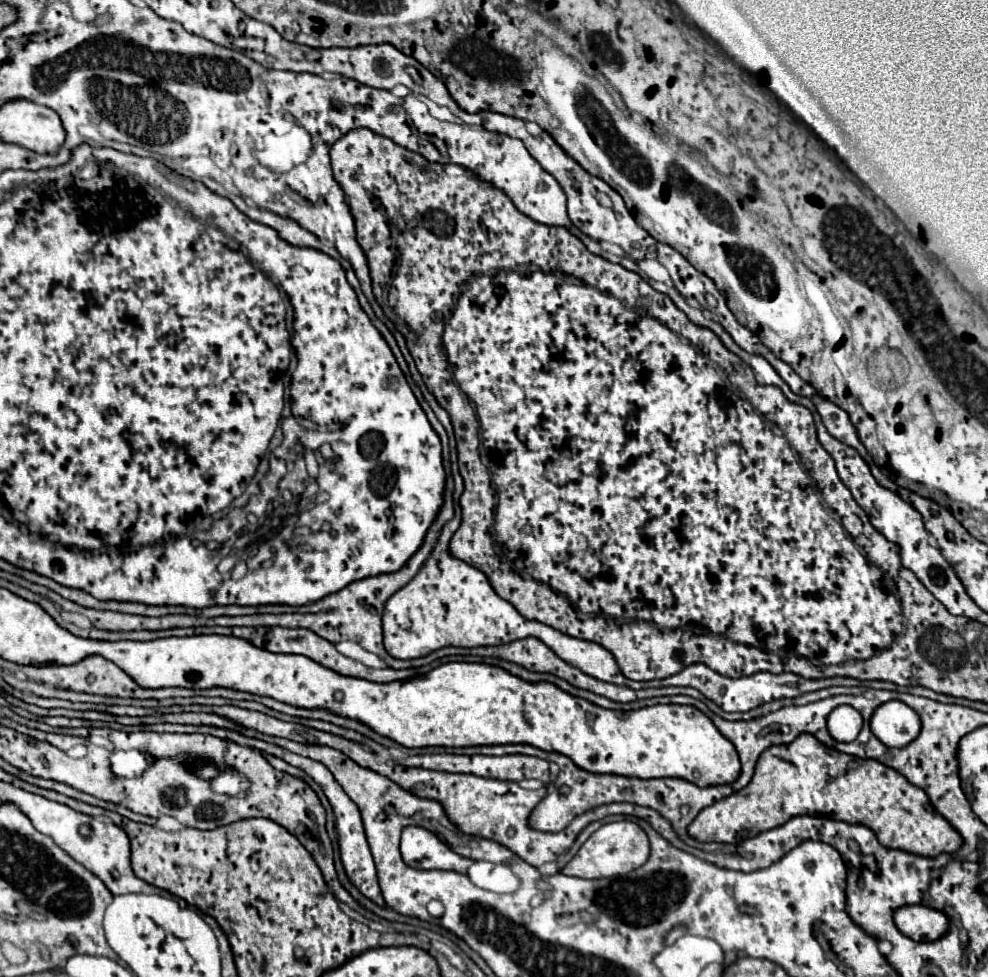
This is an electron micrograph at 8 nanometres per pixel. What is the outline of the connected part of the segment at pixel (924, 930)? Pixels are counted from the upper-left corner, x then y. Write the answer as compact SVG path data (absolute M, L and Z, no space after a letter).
M907 905L897 909L895 925L913 941L937 941L949 931L949 919L945 913L925 905Z

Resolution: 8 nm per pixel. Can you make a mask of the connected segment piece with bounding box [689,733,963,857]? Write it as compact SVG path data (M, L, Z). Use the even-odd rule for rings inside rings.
M803 733L789 745L775 745L761 753L753 779L745 789L733 793L709 807L705 807L695 821L689 825L689 835L697 841L721 841L721 843L735 843L749 837L757 837L763 831L775 829L785 825L789 819L799 815L821 815L829 819L841 819L845 823L859 823L869 827L879 843L889 849L899 849L907 853L915 853L921 857L937 857L941 853L955 853L963 845L963 837L957 829L935 811L927 793L915 785L911 785L901 773L895 769L875 761L875 759L851 759L847 767L841 767L833 753L823 747L813 735Z

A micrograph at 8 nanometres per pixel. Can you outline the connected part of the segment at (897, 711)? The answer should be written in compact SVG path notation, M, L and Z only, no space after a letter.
M903 701L879 705L871 717L871 731L887 747L907 747L921 733L919 715Z

